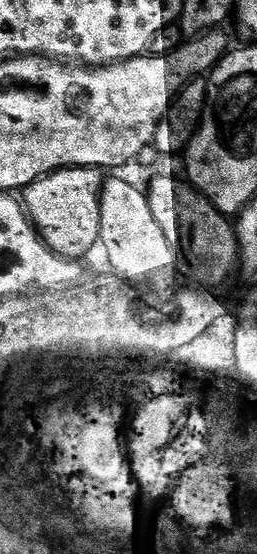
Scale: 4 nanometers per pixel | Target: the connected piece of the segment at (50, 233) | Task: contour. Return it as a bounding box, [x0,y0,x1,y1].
[22,167,105,259]

